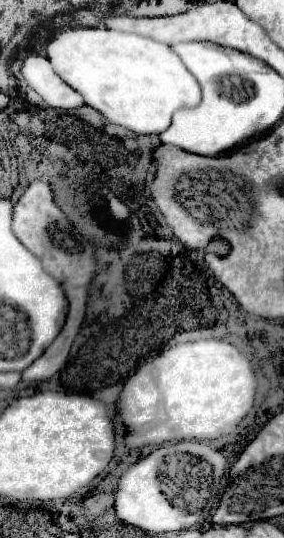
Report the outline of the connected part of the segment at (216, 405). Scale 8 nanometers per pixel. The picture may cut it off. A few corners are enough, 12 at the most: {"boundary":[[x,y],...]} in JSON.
{"boundary":[[227,340],[177,344],[121,392],[127,444],[213,440],[255,404]]}

